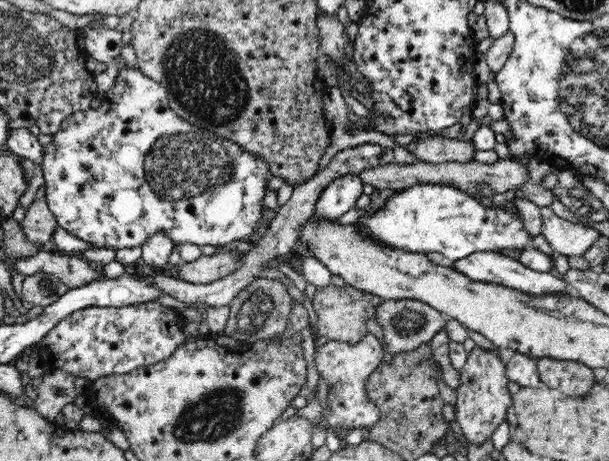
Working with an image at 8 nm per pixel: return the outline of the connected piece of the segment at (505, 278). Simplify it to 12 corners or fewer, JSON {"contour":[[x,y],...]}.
{"contour":[[498,252],[448,262],[472,281],[529,293],[567,293],[552,272],[540,273]]}

